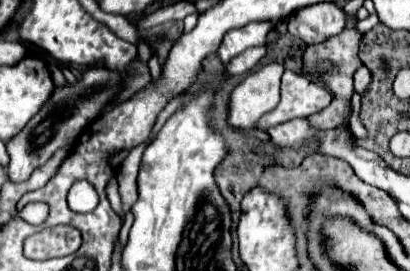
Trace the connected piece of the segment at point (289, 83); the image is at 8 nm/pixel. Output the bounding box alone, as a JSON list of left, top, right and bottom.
[255,71,331,131]

